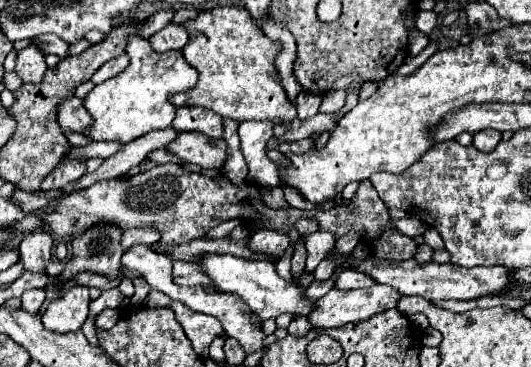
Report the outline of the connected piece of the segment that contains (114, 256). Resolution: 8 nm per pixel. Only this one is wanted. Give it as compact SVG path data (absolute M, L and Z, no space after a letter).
M96 224L96 226L92 226L90 230L86 230L84 234L76 236L76 238L72 240L74 256L72 256L72 260L66 264L64 272L60 274L62 280L52 282L52 284L48 284L48 286L44 288L44 290L46 290L46 302L44 302L44 306L38 310L36 316L42 318L44 308L48 308L48 304L54 302L54 300L62 294L62 286L64 286L70 278L74 278L76 274L80 274L80 272L94 272L94 274L102 274L102 276L106 276L106 278L110 278L110 280L116 280L116 278L120 276L120 258L122 258L122 252L124 252L122 246L120 246L120 236L122 236L122 230L120 230L120 228L116 230L116 226L112 226L112 224Z

